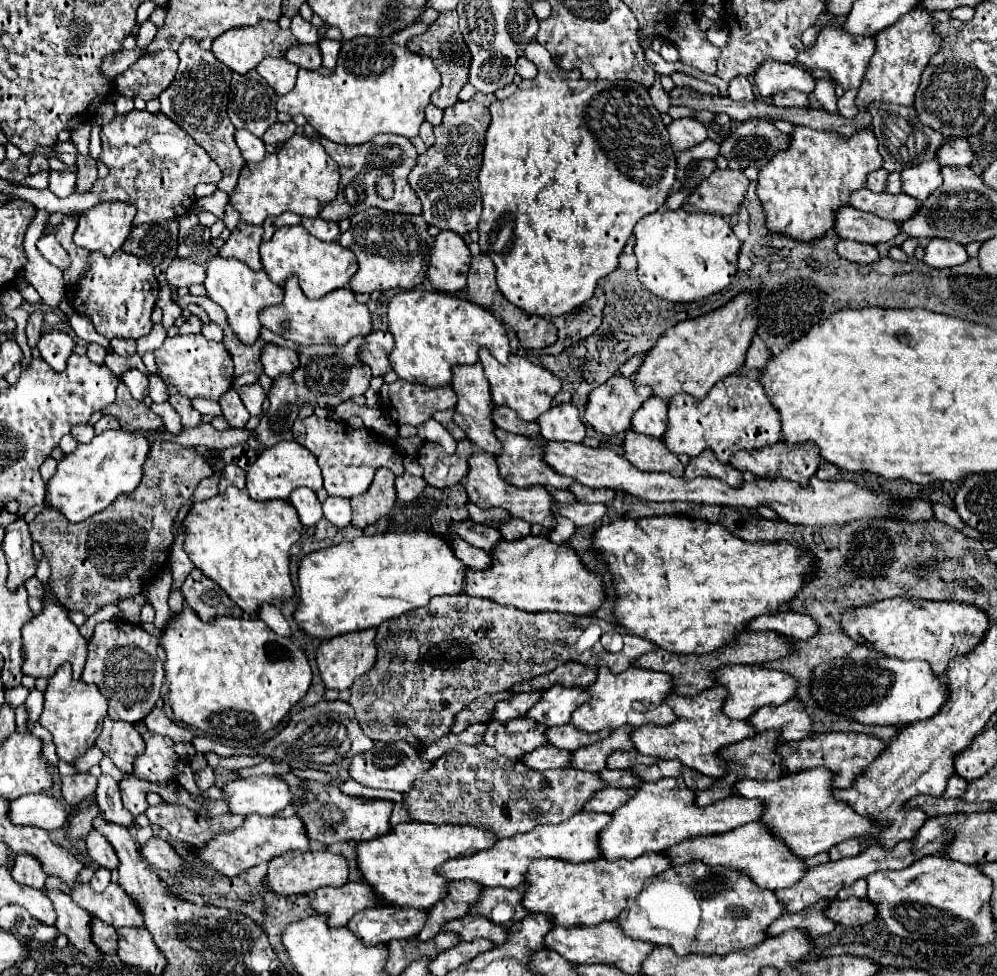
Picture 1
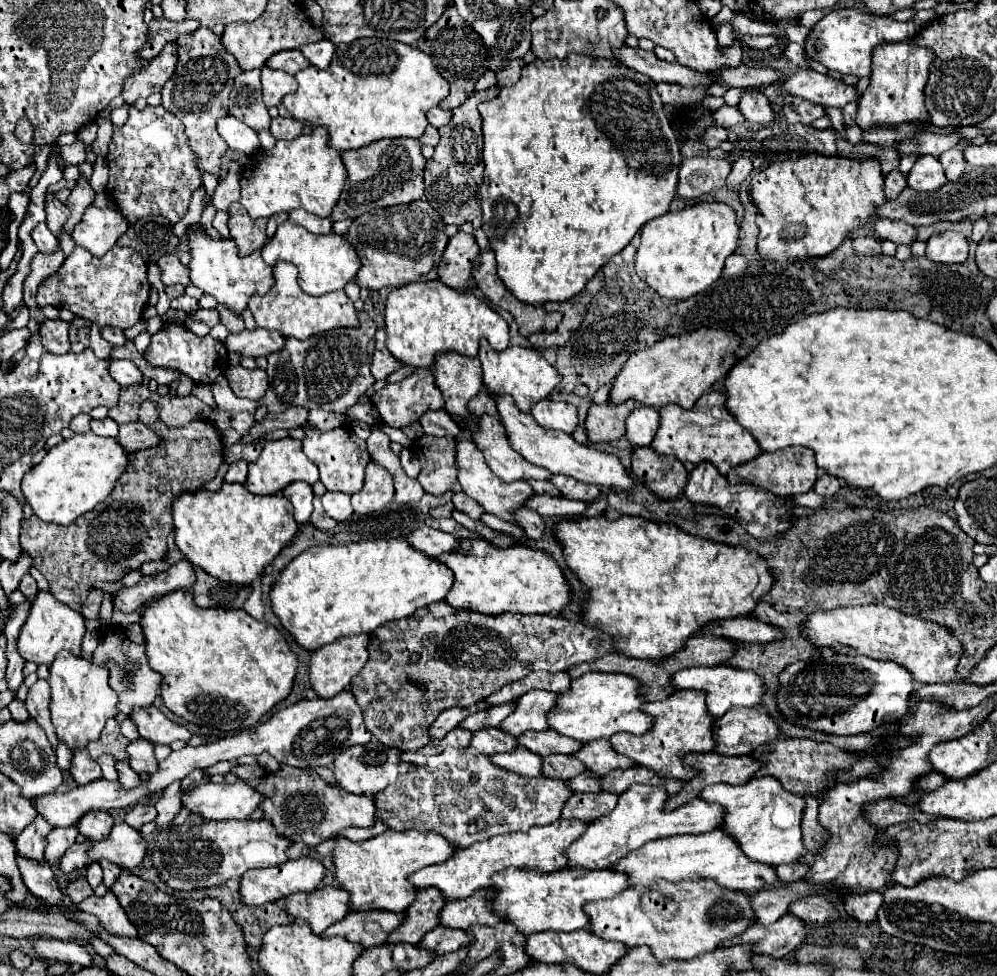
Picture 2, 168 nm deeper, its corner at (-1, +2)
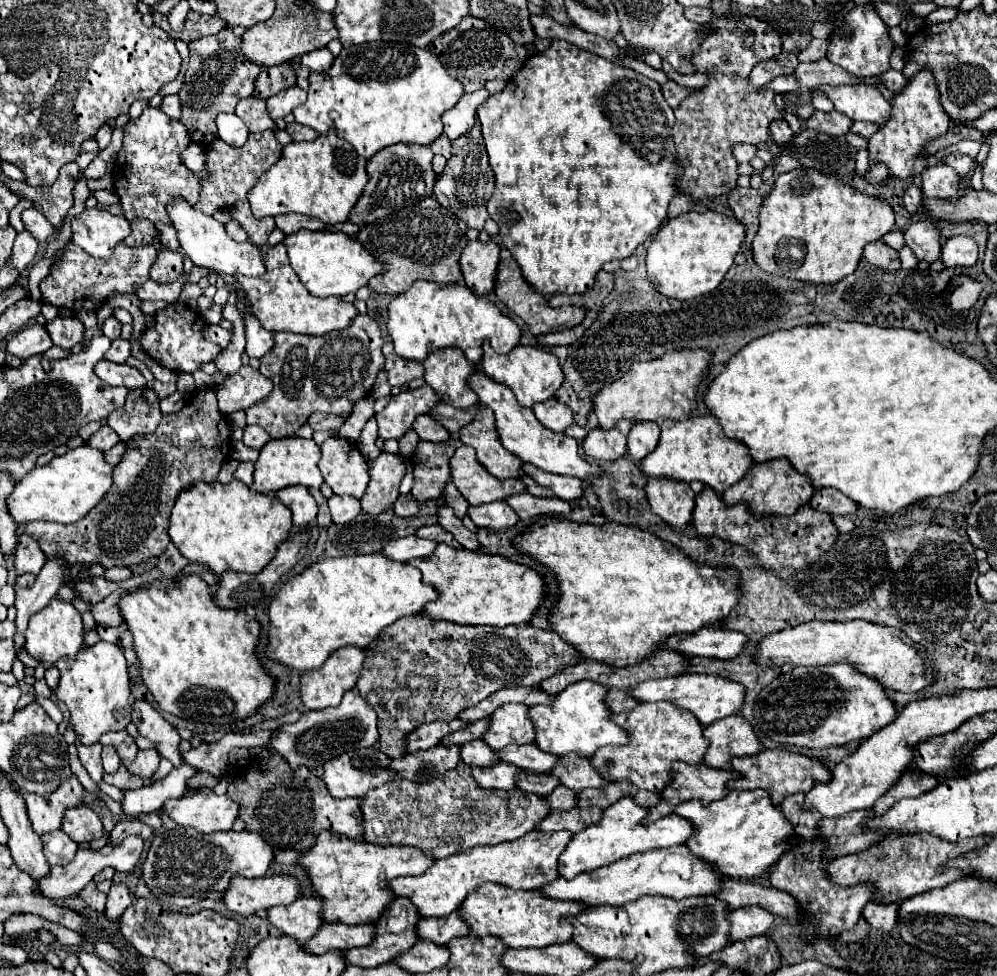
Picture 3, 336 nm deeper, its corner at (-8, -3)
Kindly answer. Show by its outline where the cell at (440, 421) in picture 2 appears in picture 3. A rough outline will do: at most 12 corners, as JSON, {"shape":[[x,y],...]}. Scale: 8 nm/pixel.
{"shape":[[430,415],[416,419],[422,441],[448,441],[448,429]]}

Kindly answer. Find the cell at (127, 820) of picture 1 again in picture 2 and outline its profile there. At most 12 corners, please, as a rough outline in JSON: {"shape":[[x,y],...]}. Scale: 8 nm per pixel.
{"shape":[[109,754],[97,758],[103,778],[117,780],[115,758]]}

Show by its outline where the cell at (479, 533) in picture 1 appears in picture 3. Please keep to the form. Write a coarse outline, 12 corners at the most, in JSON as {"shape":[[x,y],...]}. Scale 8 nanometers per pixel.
{"shape":[[426,525],[416,531],[418,537],[458,547],[452,533],[440,525]]}

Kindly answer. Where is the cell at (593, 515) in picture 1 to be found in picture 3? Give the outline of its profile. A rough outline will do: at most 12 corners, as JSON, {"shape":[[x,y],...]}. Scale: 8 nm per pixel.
{"shape":[[530,493],[508,497],[520,519],[568,515],[572,505]]}

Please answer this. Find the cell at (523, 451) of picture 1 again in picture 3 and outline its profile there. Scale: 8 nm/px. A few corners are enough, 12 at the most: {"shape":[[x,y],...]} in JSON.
{"shape":[[488,407],[462,427],[460,441],[496,479],[524,477],[524,463],[496,437]]}

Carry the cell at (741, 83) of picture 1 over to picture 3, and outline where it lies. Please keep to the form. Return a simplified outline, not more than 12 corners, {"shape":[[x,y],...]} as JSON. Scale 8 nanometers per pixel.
{"shape":[[784,119],[770,123],[770,135],[776,143],[788,145],[792,129]]}

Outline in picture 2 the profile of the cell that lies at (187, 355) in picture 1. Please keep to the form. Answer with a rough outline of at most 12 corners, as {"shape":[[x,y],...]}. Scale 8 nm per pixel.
{"shape":[[167,322],[145,358],[211,384],[227,368],[227,348]]}

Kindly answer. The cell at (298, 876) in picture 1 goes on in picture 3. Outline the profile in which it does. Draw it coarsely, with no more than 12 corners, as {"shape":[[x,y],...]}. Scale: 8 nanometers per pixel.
{"shape":[[292,875],[232,879],[224,903],[254,915],[300,897]]}

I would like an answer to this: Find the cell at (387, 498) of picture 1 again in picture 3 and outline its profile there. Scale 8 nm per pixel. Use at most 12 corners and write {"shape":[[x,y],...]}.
{"shape":[[380,453],[370,465],[362,511],[378,515],[400,497],[402,457]]}

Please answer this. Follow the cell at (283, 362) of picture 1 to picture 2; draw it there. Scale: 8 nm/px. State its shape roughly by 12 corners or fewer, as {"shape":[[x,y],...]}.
{"shape":[[277,330],[229,334],[225,346],[239,356],[267,356],[283,348]]}

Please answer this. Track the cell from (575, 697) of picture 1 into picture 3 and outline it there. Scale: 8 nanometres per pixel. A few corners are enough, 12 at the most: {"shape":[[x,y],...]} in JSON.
{"shape":[[508,703],[490,715],[484,741],[500,751],[532,743],[530,707]]}

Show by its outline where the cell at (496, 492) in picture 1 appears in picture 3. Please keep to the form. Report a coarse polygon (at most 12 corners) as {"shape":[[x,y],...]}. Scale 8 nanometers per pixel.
{"shape":[[468,445],[450,459],[452,483],[474,507],[526,491],[480,467]]}

